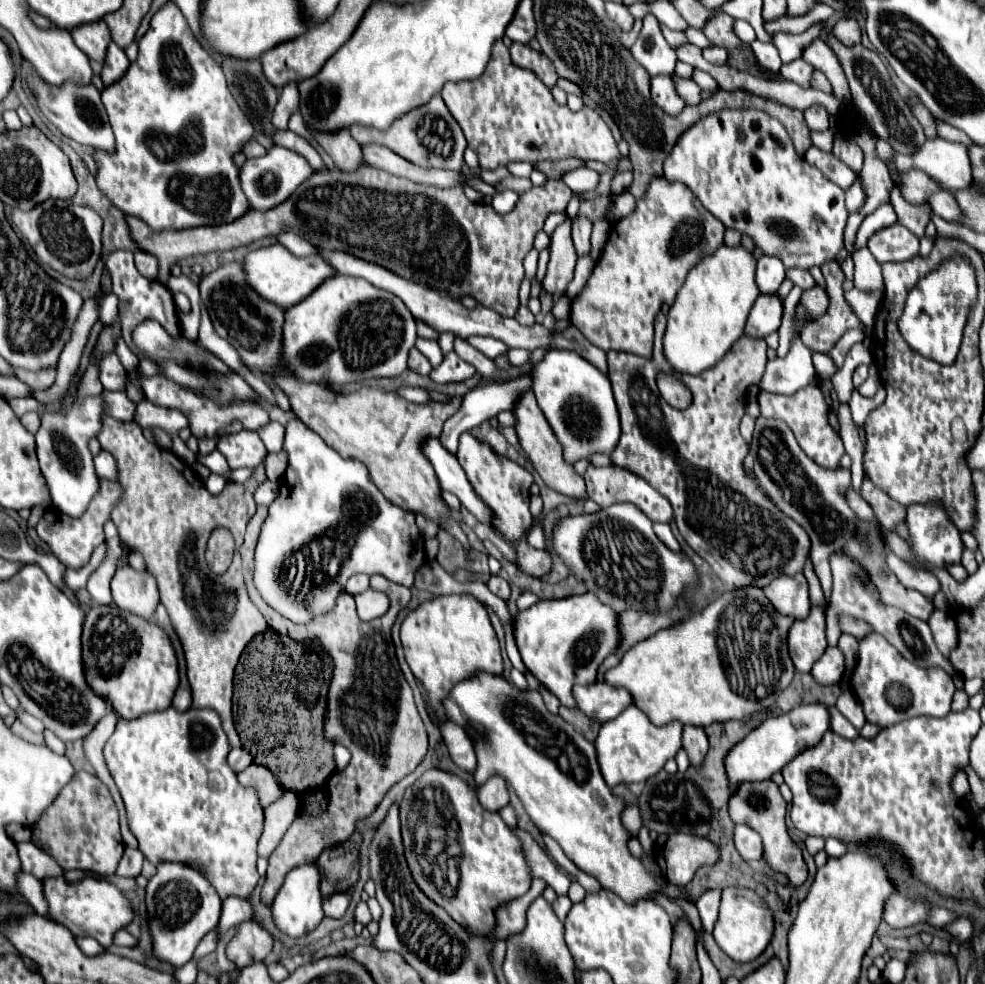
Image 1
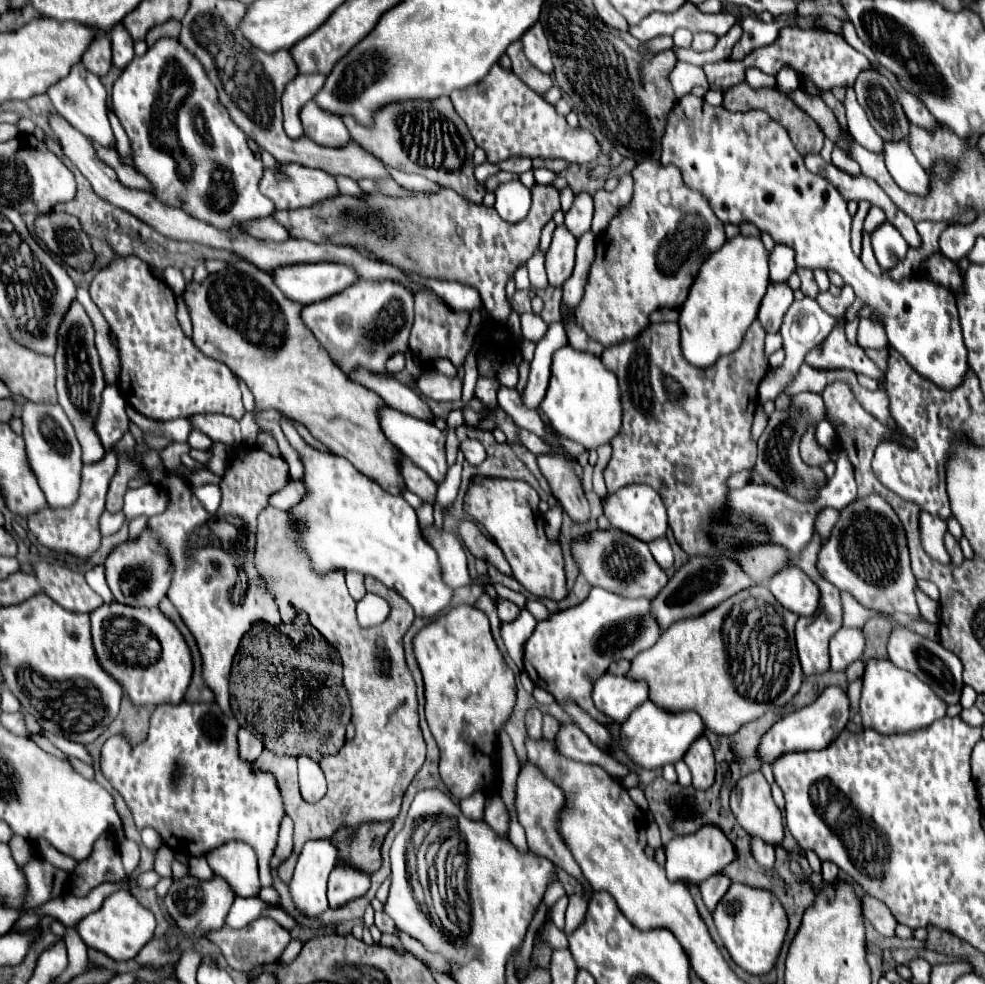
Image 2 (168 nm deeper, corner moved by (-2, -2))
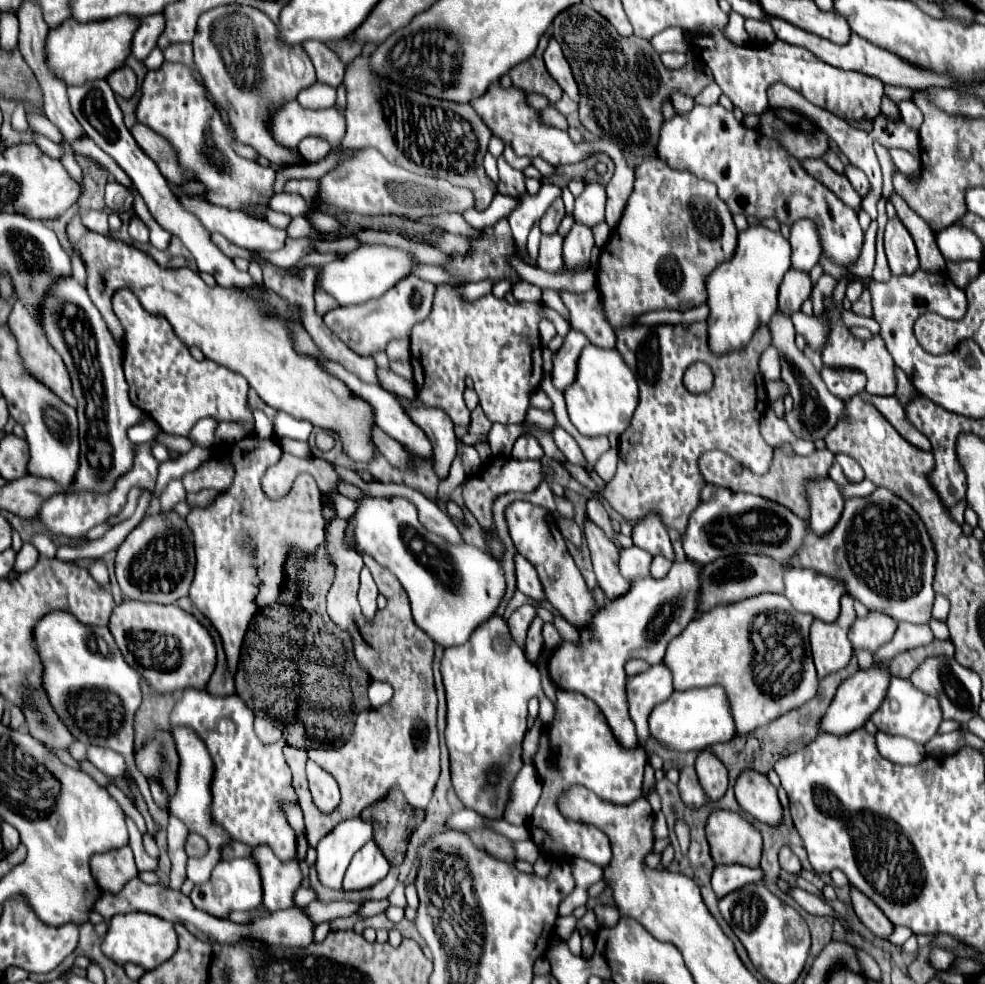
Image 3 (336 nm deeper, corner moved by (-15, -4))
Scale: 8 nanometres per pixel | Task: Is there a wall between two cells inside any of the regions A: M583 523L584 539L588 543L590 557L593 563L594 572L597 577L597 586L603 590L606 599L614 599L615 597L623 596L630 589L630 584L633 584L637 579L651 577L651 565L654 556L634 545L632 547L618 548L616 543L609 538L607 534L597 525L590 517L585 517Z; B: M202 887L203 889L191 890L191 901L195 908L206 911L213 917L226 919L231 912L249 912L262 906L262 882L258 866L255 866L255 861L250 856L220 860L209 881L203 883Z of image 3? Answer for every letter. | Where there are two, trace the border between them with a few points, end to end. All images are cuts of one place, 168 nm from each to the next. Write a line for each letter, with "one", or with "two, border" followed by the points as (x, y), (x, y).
A: two, border (618, 548), (618, 569), (620, 574), (630, 583)
B: one

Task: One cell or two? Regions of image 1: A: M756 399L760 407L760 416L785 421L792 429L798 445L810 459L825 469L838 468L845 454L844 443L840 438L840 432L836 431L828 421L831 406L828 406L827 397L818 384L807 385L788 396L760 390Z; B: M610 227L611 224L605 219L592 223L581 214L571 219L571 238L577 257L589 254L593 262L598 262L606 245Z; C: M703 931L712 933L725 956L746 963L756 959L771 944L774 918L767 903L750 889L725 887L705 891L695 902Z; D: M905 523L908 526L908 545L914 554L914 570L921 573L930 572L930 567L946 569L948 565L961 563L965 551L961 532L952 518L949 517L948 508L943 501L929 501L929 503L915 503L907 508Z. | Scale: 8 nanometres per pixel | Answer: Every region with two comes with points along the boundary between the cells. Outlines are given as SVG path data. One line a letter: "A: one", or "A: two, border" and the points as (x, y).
A: one
B: two, border (593, 223), (590, 234), (589, 254)
C: two, border (721, 890), (718, 913), (712, 930), (713, 933)
D: one

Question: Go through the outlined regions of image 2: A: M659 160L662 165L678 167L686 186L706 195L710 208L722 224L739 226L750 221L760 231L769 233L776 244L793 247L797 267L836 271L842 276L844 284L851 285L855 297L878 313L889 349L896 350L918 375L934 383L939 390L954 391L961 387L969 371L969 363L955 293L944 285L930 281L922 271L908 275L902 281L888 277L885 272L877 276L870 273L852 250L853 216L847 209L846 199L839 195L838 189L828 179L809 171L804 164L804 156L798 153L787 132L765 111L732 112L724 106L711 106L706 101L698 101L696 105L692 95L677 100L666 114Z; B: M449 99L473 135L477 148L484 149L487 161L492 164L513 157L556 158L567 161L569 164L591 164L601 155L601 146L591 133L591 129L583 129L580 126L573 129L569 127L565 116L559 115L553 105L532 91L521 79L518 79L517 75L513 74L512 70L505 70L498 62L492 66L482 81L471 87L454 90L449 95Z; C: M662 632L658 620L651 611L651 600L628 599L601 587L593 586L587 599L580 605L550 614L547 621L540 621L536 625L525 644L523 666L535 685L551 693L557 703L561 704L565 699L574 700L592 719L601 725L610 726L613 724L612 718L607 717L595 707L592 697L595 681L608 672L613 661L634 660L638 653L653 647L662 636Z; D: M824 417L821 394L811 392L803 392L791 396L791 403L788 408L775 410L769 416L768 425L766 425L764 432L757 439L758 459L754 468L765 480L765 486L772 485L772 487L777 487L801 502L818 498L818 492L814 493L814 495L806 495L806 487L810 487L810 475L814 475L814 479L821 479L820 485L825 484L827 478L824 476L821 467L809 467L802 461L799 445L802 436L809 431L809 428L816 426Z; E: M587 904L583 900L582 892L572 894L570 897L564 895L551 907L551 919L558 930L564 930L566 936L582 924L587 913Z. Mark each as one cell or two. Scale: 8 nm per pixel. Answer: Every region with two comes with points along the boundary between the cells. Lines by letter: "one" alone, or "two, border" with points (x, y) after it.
A: one
B: one
C: one
D: one
E: two, border (569, 897), (564, 911), (564, 929)

